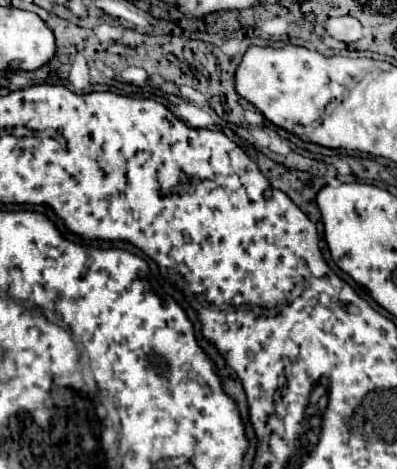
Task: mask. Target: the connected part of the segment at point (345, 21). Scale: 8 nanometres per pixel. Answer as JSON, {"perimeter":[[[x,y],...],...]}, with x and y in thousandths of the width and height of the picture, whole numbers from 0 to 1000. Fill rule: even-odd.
{"perimeter":[[[859,34],[859,38],[829,38],[819,47],[819,64],[844,81],[869,94],[889,94],[914,81],[914,60],[909,47],[889,34]]]}

